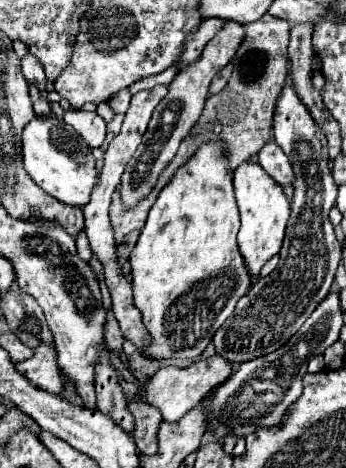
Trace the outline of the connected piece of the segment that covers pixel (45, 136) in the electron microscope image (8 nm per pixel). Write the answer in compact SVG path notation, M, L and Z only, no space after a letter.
M35 116L23 130L23 164L29 176L53 198L63 204L83 208L91 200L91 192L99 182L95 170L95 158L89 144L69 128L61 118L39 118Z

